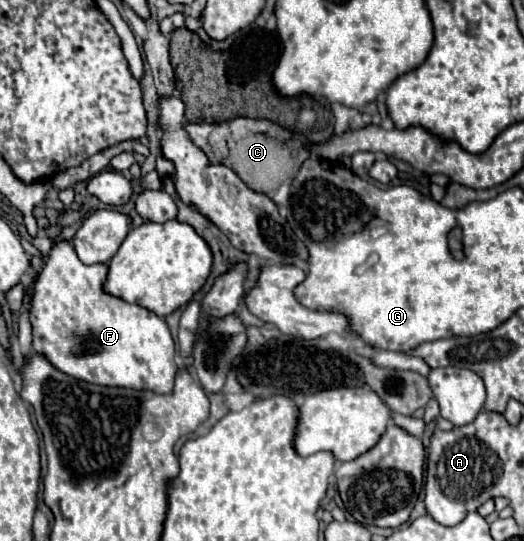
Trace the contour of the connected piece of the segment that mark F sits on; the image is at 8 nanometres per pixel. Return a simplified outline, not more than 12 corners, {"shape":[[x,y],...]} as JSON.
{"shape":[[55,242],[29,302],[33,350],[99,386],[171,392],[165,318],[103,290]]}

